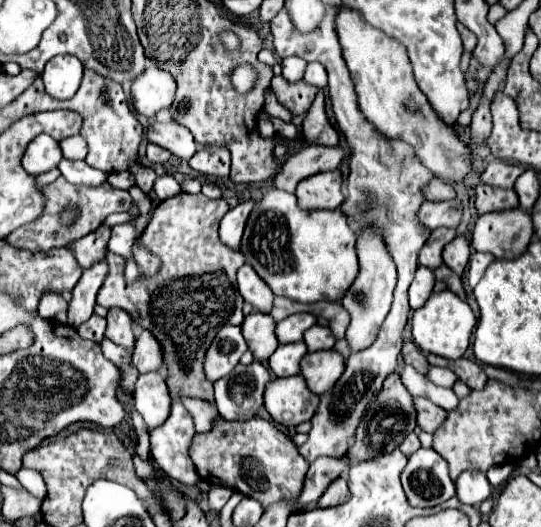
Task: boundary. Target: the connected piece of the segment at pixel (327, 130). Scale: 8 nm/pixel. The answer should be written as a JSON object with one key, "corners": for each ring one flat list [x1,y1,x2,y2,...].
{"corners":[[323,91,317,93,311,109,307,111,301,127,301,135,307,143,313,145,327,145,333,147,339,143,337,131,331,127,327,115,325,115,325,103,323,103]]}

